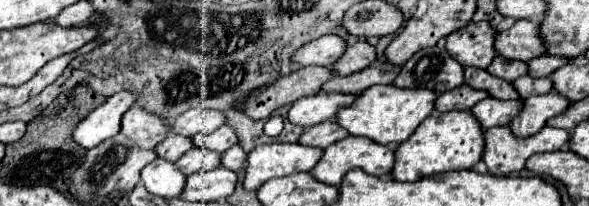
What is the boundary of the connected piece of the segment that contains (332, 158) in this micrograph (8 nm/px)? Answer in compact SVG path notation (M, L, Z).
M346 136L324 150L320 164L310 174L322 184L340 186L340 180L348 168L360 168L370 176L386 176L394 164L394 150L382 144L374 144L362 136Z

